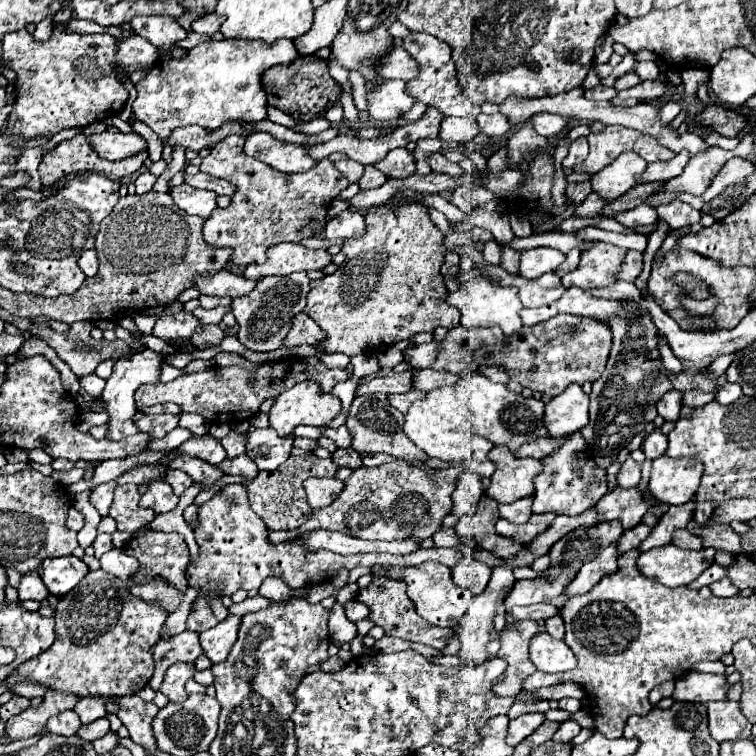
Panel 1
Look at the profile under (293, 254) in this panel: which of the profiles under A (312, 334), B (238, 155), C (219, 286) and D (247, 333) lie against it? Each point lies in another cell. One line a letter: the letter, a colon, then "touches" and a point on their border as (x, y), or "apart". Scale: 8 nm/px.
A: apart
B: touches (268, 247)
C: touches (249, 278)
D: touches (281, 275)

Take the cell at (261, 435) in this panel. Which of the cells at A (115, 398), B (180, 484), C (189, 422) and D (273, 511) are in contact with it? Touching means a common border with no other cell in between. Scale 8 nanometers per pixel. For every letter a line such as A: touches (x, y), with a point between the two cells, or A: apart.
A: apart
B: apart
C: apart
D: touches (279, 466)

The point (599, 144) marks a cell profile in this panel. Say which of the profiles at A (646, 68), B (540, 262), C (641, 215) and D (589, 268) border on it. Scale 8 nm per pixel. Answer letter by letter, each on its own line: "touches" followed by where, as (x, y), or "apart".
A: apart
B: apart
C: apart
D: apart

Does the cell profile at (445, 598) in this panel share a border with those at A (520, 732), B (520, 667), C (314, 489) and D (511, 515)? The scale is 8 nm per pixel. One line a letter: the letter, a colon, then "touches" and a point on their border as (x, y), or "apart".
A: apart
B: apart
C: apart
D: apart

